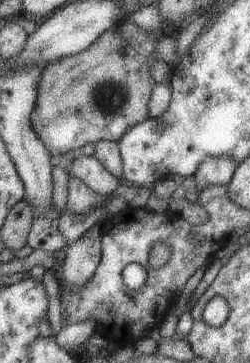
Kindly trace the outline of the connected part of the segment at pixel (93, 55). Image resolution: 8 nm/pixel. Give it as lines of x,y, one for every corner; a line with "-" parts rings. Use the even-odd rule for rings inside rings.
122,21
81,53
56,59
41,69
29,123
38,139
46,143
54,163
58,163
58,155
87,143
103,139
117,143
129,128
149,119
147,106
153,85
148,81
148,67
156,60
154,38
152,33
-
112,121
114,135
107,131

